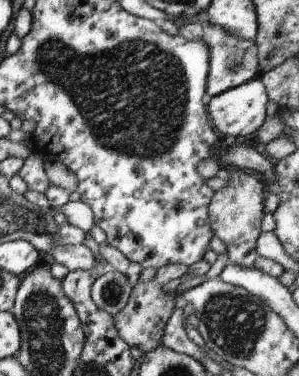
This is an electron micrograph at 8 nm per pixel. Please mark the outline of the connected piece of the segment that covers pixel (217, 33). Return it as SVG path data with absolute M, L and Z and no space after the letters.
M209 20L180 24L178 28L180 36L183 36L186 40L201 38L207 44L209 71L205 91L208 97L218 96L231 88L236 88L238 85L260 76L258 49L254 40L237 37Z

